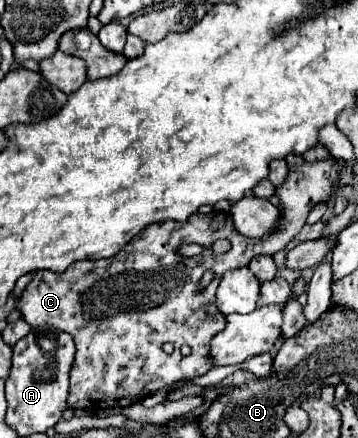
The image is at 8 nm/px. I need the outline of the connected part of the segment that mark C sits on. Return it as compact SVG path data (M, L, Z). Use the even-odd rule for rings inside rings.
M332 160L324 162L304 162L298 168L290 168L288 180L276 188L276 194L282 202L282 224L276 230L276 234L270 234L266 238L244 238L240 232L236 232L232 216L226 212L212 212L212 214L192 214L188 222L162 222L152 224L144 228L120 254L112 258L102 258L102 260L80 260L72 262L68 270L64 272L52 272L52 270L42 270L36 272L34 280L26 286L20 298L16 298L16 308L22 312L22 318L30 322L30 326L52 326L58 330L66 330L74 342L76 342L76 358L70 370L70 394L68 394L68 408L72 410L86 410L90 414L104 412L110 408L122 408L130 406L134 402L140 402L142 398L154 394L160 388L170 386L172 382L178 380L190 380L204 376L210 368L212 362L208 362L208 342L224 330L226 318L220 314L216 306L216 286L220 284L220 278L226 270L242 268L248 266L248 262L258 256L258 254L274 254L282 250L306 224L306 218L310 210L324 200L330 200L338 190L334 184L338 182L338 170L340 170L342 160L336 164ZM216 238L228 238L232 242L232 248L228 254L222 254L218 258L212 256L210 244ZM182 244L204 244L208 250L202 252L200 256L184 258L178 248ZM206 270L214 272L214 280L210 286L200 290L200 278ZM172 342L174 352L164 354L162 344ZM188 344L192 348L190 356L180 354L180 346Z

